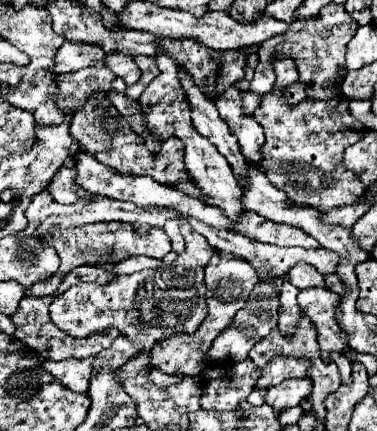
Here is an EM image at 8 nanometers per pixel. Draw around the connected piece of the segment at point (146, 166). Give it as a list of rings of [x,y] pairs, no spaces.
[[[92,92],[92,96],[82,106],[82,110],[74,112],[72,138],[78,142],[82,152],[88,152],[88,156],[96,156],[96,160],[108,164],[110,168],[116,168],[116,172],[124,172],[132,176],[152,176],[158,184],[168,184],[204,202],[202,188],[196,184],[196,180],[192,180],[192,176],[188,176],[184,164],[184,144],[176,136],[172,136],[162,142],[160,152],[148,152],[144,138],[130,132],[128,122],[116,112],[116,108],[108,104],[106,92]]]

